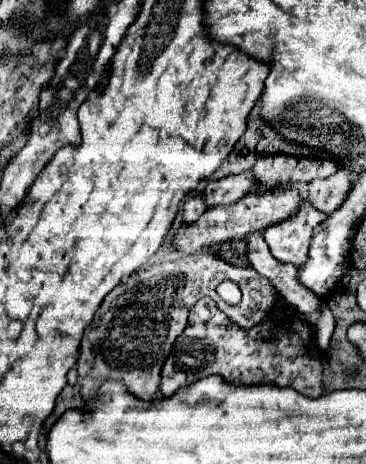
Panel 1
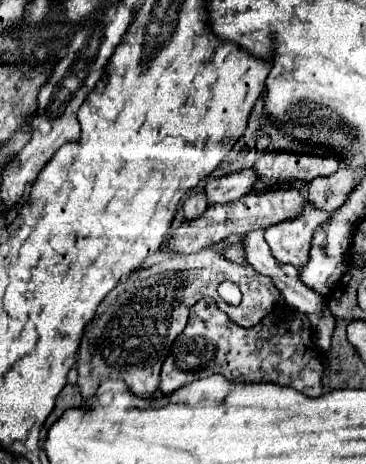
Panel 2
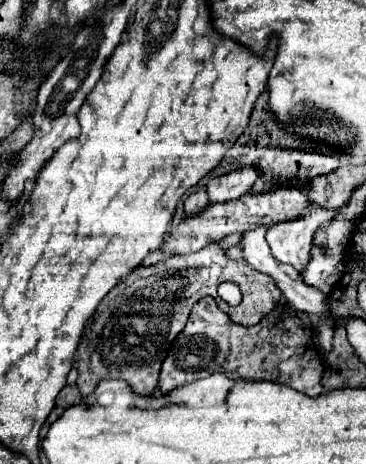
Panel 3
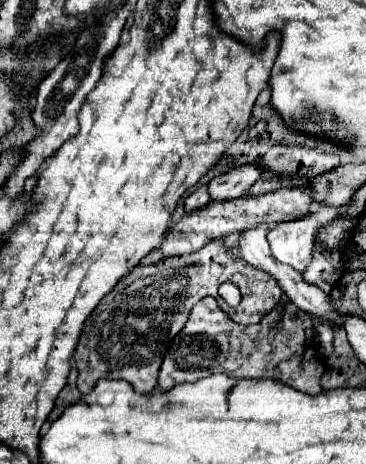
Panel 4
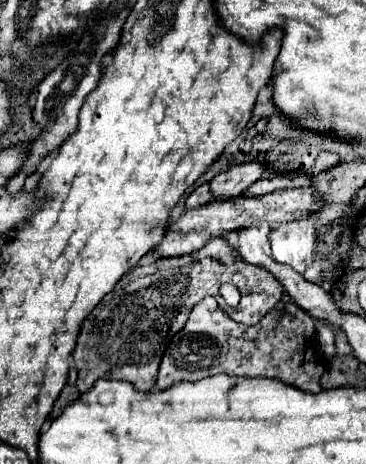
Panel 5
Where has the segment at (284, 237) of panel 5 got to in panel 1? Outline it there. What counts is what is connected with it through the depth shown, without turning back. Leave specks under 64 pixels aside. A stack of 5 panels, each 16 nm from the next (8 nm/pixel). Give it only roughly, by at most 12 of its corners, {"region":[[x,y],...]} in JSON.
{"region":[[304,200],[294,216],[264,230],[272,256],[308,258],[312,230],[326,214]]}

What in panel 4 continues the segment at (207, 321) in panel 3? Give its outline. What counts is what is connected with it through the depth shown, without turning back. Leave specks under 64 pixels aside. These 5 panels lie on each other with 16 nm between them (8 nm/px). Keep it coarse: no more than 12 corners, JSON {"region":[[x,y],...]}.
{"region":[[200,300],[158,388],[214,372],[316,396],[312,318],[284,302],[242,326]]}

